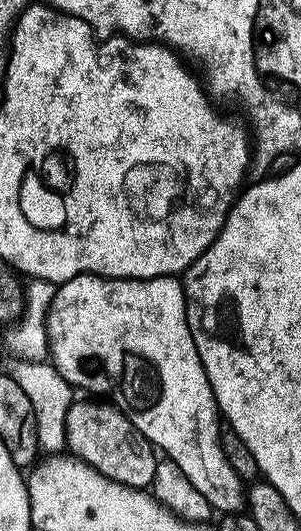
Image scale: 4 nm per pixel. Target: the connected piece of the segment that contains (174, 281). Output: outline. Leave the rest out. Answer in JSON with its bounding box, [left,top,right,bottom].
[46,274,248,515]

